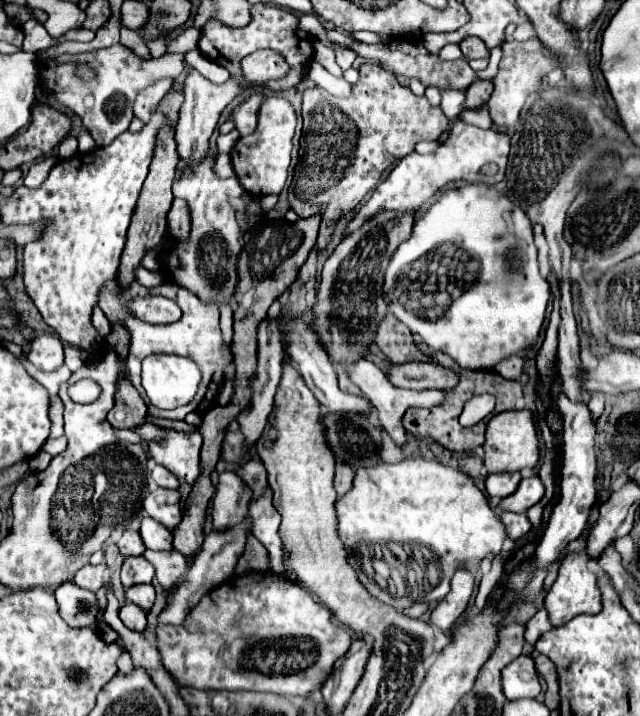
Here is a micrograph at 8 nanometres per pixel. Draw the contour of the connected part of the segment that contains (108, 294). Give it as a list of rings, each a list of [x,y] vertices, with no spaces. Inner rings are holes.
[[[111,280],[99,296],[99,306],[105,312],[105,316],[113,322],[113,320],[121,320],[121,324],[125,324],[125,328],[129,328],[131,332],[131,348],[129,348],[129,360],[127,360],[127,372],[129,378],[133,382],[133,386],[139,390],[139,394],[143,396],[145,404],[147,404],[147,412],[149,416],[157,416],[157,418],[167,418],[167,420],[183,420],[185,414],[189,412],[207,412],[209,408],[215,406],[215,398],[219,392],[219,386],[223,382],[223,370],[225,364],[231,362],[231,352],[229,348],[223,344],[221,338],[221,328],[219,328],[219,308],[215,304],[203,304],[201,300],[197,300],[197,296],[193,296],[193,292],[189,292],[187,288],[181,288],[173,282],[165,282],[163,286],[155,286],[151,290],[143,288],[141,284],[131,284],[129,290],[121,290],[117,286],[117,280]],[[131,296],[167,296],[171,300],[175,300],[183,312],[183,318],[179,318],[173,324],[149,324],[145,320],[139,320],[131,314],[129,310],[129,298]],[[149,354],[179,354],[179,356],[187,356],[191,358],[199,368],[201,368],[201,390],[197,390],[195,398],[175,410],[159,410],[155,408],[149,398],[145,396],[145,390],[141,388],[141,360]]]

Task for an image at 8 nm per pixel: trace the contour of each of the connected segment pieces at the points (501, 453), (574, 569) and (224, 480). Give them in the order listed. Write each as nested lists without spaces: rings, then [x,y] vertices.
[[[511,410],[495,414],[487,424],[487,442],[483,444],[485,468],[493,472],[517,472],[523,468],[535,468],[539,460],[539,440],[529,410]]]
[[[587,554],[565,556],[565,560],[561,562],[561,568],[559,568],[559,576],[545,596],[545,610],[547,610],[549,622],[553,626],[563,626],[579,614],[601,612],[601,592],[597,588],[597,576],[589,570],[589,556]]]
[[[221,472],[213,498],[213,528],[225,530],[247,516],[253,490],[235,472]]]

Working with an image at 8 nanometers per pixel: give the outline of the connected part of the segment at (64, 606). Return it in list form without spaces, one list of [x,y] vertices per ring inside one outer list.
[[[61,584],[55,590],[61,618],[75,628],[91,626],[97,616],[97,600],[89,590],[79,588],[77,584]]]

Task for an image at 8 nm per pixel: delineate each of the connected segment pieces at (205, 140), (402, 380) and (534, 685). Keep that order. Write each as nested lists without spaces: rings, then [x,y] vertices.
[[[189,70],[187,78],[185,78],[185,102],[181,106],[181,120],[177,124],[175,130],[175,140],[177,140],[177,154],[185,164],[201,164],[201,160],[207,158],[209,152],[209,138],[213,134],[213,130],[217,128],[217,120],[223,112],[223,108],[237,96],[241,94],[239,84],[233,82],[233,78],[229,78],[225,84],[213,84],[207,78],[203,78],[197,70]]]
[[[407,362],[395,364],[391,368],[389,380],[395,386],[409,390],[427,390],[427,388],[455,388],[457,372],[453,368],[445,368],[435,362]]]
[[[521,654],[517,660],[513,660],[503,668],[501,682],[503,682],[503,694],[509,700],[537,698],[541,692],[535,664],[525,654]]]

